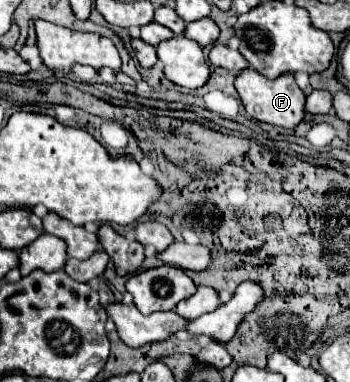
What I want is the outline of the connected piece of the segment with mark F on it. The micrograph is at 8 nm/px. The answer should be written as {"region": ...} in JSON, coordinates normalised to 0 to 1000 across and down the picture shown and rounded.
{"region":[[[706,181],[706,186],[689,186],[677,196],[671,228],[683,238],[683,254],[689,254],[706,296],[729,317],[774,322],[774,327],[814,332],[814,338],[843,338],[871,306],[871,243],[849,228],[843,202],[831,191],[814,191],[814,196],[774,212],[774,207],[751,202],[746,191]]]}

